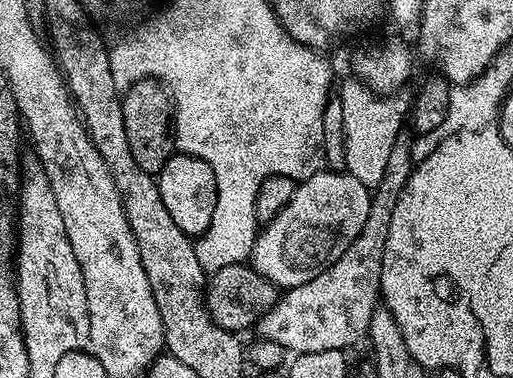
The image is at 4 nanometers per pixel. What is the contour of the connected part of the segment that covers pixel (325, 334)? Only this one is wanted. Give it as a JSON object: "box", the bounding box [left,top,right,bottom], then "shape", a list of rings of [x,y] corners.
{"box":[257,132,413,355],"shape":[[[400,132],[397,136],[397,140],[393,144],[393,152],[389,154],[389,164],[385,168],[385,176],[381,180],[381,184],[374,187],[373,193],[371,195],[371,207],[369,208],[369,220],[365,220],[365,228],[361,228],[361,232],[357,236],[357,240],[353,240],[353,244],[349,244],[349,248],[342,254],[338,260],[329,268],[325,268],[325,272],[321,272],[313,280],[309,280],[305,284],[300,286],[292,286],[286,291],[287,294],[280,297],[274,304],[273,308],[269,308],[269,312],[265,312],[262,318],[259,319],[257,323],[257,334],[260,338],[268,338],[274,342],[282,342],[283,349],[290,352],[292,355],[296,354],[308,354],[309,352],[329,352],[330,350],[342,350],[346,351],[347,346],[355,346],[360,341],[361,343],[366,339],[367,329],[369,328],[369,316],[373,316],[375,307],[380,301],[381,295],[379,293],[379,281],[381,280],[381,264],[383,263],[383,253],[385,252],[385,240],[387,239],[387,225],[389,220],[393,216],[393,208],[397,208],[397,200],[401,196],[401,192],[405,188],[405,184],[409,180],[413,169],[413,163],[411,160],[411,144],[413,141],[412,135],[407,132]]]}

